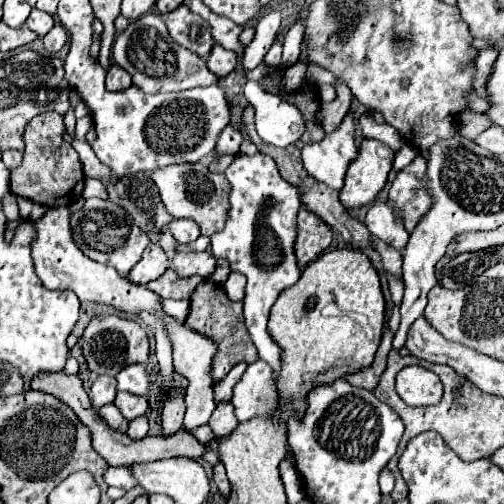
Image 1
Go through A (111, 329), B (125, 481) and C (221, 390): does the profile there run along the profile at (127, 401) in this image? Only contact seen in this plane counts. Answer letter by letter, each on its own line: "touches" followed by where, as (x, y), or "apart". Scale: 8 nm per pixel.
A: apart
B: apart
C: apart

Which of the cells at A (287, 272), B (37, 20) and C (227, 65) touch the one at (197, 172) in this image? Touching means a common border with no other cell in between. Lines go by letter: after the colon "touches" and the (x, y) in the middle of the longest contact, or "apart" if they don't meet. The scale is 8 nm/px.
A: touches (229, 204)
B: apart
C: apart

